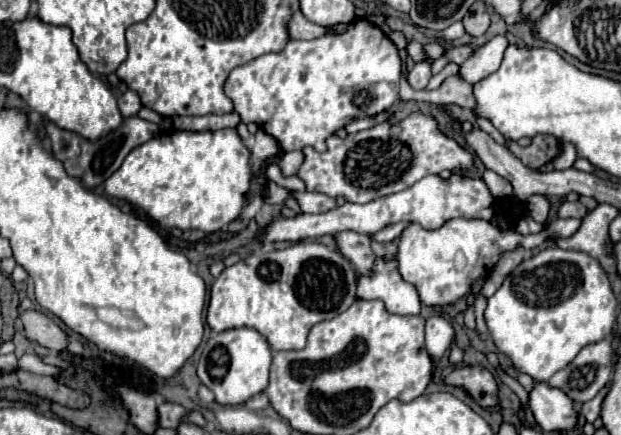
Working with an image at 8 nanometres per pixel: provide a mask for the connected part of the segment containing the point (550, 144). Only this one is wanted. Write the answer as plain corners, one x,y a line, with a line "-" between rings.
536,135
528,147
520,147
518,143
510,141
508,149
516,153
516,157
530,169
538,169
546,163
550,163
558,155
558,141
550,135

